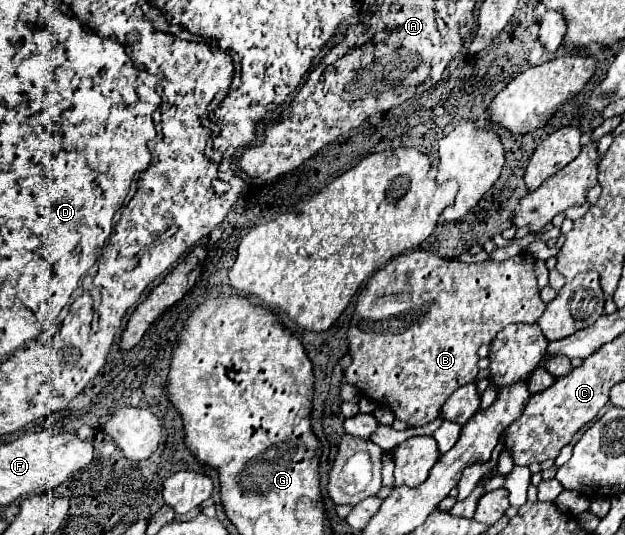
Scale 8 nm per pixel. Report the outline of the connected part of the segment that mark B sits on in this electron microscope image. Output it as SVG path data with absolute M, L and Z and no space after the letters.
M429 251L395 257L367 281L357 297L347 331L347 355L351 357L351 365L345 369L347 383L371 401L389 405L393 415L411 427L437 419L449 395L477 379L477 349L481 345L489 345L509 323L535 323L543 315L547 305L539 297L533 263L535 257L529 253L519 253L501 263L465 263Z

